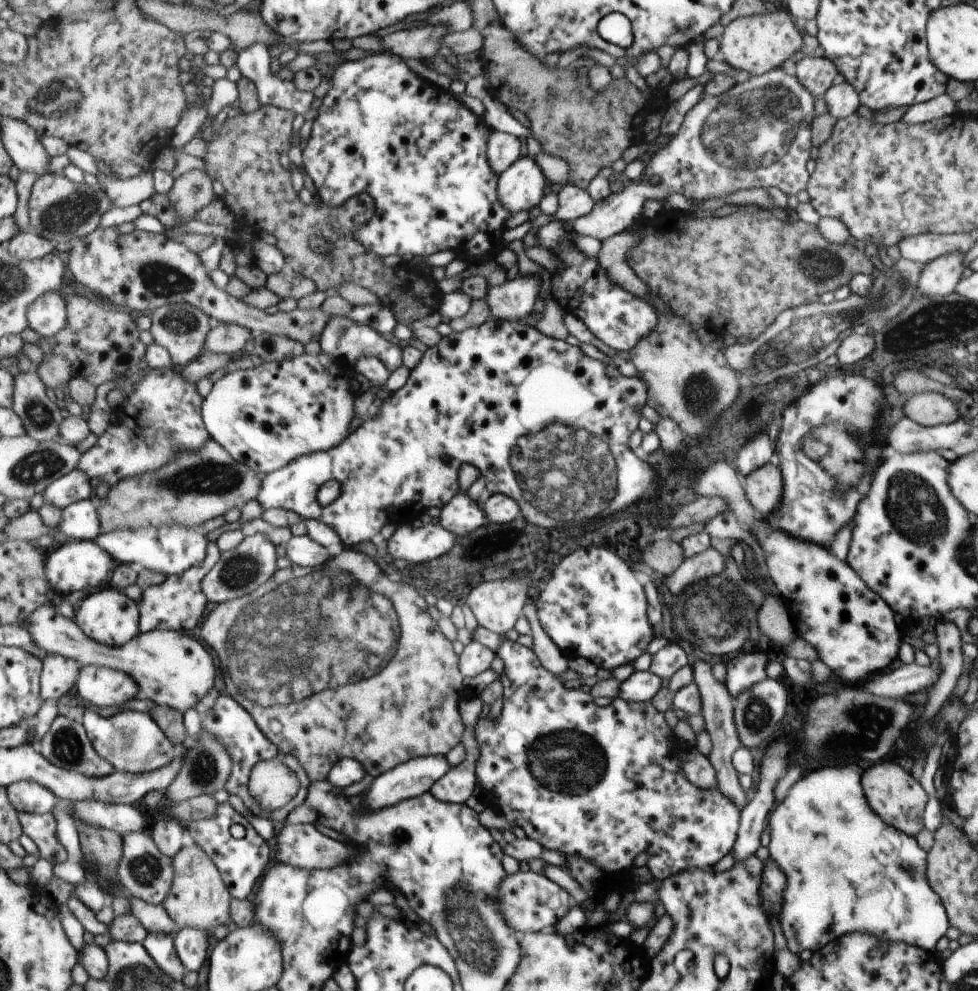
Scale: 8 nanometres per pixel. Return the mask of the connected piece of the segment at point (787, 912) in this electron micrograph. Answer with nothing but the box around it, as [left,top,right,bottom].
[767,764,950,955]

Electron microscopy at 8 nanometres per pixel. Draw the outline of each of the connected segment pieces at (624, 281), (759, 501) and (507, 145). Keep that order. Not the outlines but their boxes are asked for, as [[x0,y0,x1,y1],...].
[[596,231,655,309],[741,463,783,517],[486,131,521,174]]

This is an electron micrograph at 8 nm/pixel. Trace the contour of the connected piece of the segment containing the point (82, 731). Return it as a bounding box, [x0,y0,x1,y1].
[40,715,116,778]

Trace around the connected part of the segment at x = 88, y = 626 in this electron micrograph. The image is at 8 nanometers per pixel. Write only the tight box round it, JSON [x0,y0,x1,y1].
[73,588,142,646]

